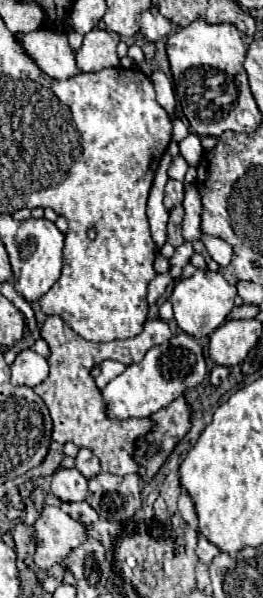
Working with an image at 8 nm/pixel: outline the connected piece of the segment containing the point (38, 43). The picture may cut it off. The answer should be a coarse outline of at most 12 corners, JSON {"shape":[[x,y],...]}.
{"shape":[[49,29],[17,35],[51,79],[79,71],[67,35]]}

